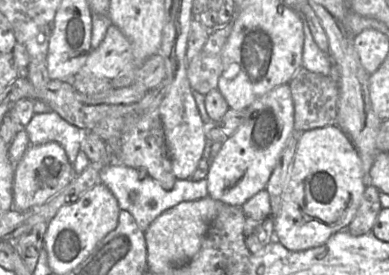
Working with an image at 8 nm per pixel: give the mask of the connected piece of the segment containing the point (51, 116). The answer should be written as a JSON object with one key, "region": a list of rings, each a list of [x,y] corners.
{"region":[[[54,111],[35,113],[30,122],[24,127],[30,145],[40,145],[48,142],[60,144],[73,164],[87,131],[70,124]]]}

